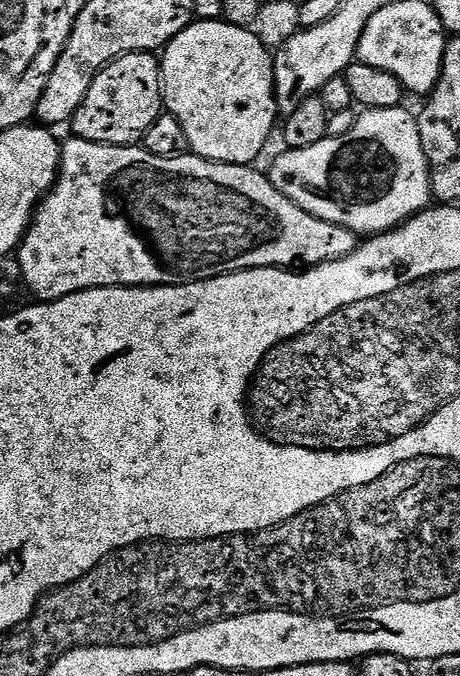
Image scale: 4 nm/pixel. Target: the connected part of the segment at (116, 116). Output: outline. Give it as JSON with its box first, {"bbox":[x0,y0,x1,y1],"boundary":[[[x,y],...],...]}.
{"bbox":[71,52,161,145],"boundary":[[[131,52],[119,56],[96,75],[90,94],[72,115],[71,135],[95,144],[135,145],[161,111],[159,59],[151,52]]]}

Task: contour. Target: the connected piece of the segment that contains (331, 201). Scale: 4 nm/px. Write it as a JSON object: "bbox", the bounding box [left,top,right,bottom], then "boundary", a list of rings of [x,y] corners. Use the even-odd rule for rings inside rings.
{"bbox":[270,107,432,234],"boundary":[[[407,107],[387,108],[386,110],[378,110],[370,108],[361,111],[356,117],[354,126],[350,126],[347,134],[341,136],[326,137],[322,142],[314,142],[314,146],[306,146],[305,148],[290,148],[281,151],[281,156],[272,164],[272,172],[270,171],[270,179],[273,186],[282,194],[286,194],[286,198],[290,198],[298,206],[302,206],[302,210],[306,210],[310,214],[314,214],[319,220],[326,222],[334,222],[338,226],[348,228],[351,232],[357,234],[379,234],[382,232],[390,232],[394,228],[399,228],[405,220],[409,220],[411,216],[418,212],[423,212],[429,207],[432,195],[432,178],[428,175],[428,159],[426,158],[426,150],[422,150],[422,138],[420,137],[420,122],[415,115],[412,116],[407,112]]]}

